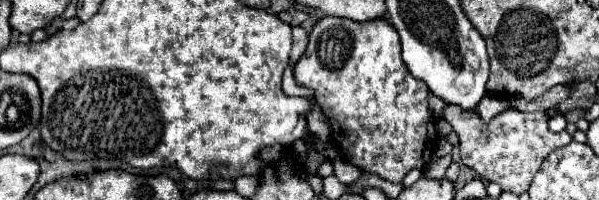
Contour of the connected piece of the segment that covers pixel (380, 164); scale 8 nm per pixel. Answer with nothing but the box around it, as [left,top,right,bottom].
[295,17,437,183]

